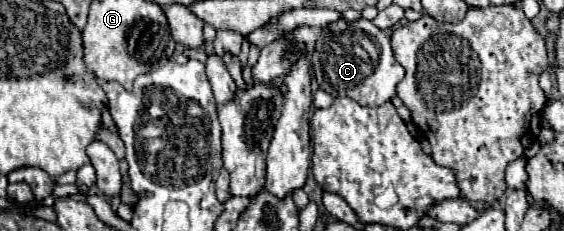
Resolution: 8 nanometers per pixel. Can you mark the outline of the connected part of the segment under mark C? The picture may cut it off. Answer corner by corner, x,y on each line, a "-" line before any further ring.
367,19
353,23
335,21
317,39
313,51
313,73
321,89
333,97
351,97
359,105
381,105
395,97
397,83
405,77
405,69
393,57
389,37

